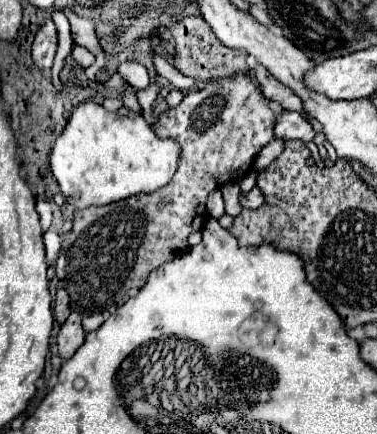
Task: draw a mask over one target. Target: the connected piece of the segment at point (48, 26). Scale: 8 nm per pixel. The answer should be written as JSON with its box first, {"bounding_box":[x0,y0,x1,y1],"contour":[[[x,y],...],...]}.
{"bounding_box":[33,19,57,71],"contour":[[[45,19],[45,23],[39,27],[33,43],[33,61],[39,69],[49,71],[53,65],[57,53],[57,27],[51,19]]]}

